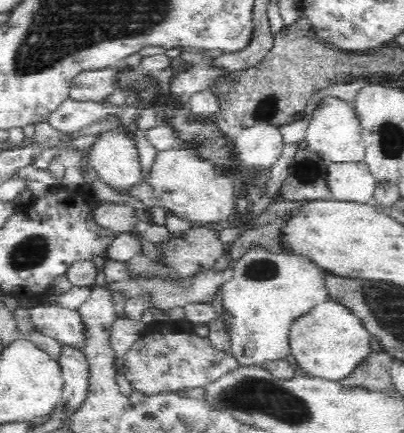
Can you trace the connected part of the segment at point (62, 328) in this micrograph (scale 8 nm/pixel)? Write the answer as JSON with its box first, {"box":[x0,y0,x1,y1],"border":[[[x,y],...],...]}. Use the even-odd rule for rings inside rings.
{"box":[29,300,84,350],"border":[[[43,300],[29,308],[29,315],[36,331],[62,345],[68,344],[82,350],[84,327],[77,310],[73,311],[57,302]]]}

